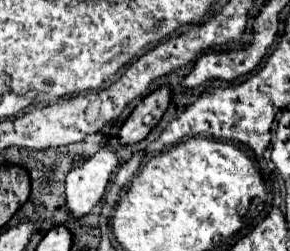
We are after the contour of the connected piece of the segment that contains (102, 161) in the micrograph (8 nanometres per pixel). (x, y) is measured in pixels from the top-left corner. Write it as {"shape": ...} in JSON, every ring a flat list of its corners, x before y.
{"shape":[[105,145,65,179,65,203,73,219,81,219,101,201,113,169,119,165,117,153]]}

